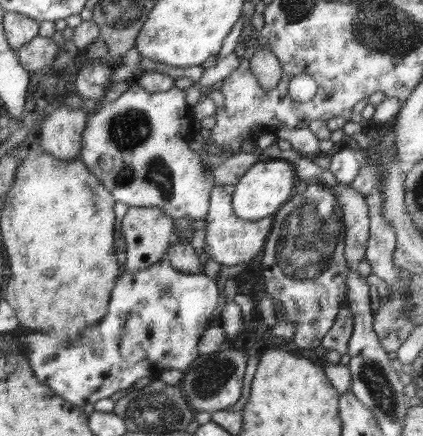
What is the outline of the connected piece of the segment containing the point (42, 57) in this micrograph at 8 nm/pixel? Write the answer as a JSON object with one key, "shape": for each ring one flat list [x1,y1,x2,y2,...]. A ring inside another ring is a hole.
{"shape":[[40,35,31,39,17,51,20,65,31,73,36,70,49,70,49,66,59,55,61,47,50,37]]}

